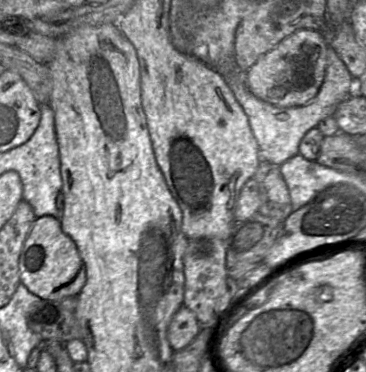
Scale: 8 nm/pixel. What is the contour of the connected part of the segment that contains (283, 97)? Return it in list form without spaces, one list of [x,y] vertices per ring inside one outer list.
[[[299,29],[284,38],[244,74],[248,90],[260,100],[277,107],[304,106],[314,100],[324,81],[328,41],[317,29]]]

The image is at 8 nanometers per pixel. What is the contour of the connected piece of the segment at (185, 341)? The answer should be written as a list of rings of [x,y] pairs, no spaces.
[[[182,306],[172,317],[167,331],[167,339],[173,351],[189,345],[200,331],[200,322],[195,313]]]

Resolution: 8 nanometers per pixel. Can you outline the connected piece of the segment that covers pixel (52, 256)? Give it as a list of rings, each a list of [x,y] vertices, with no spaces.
[[[50,215],[34,222],[20,254],[19,270],[20,283],[44,300],[59,301],[78,296],[86,283],[86,267],[76,243],[63,232],[61,221]]]

